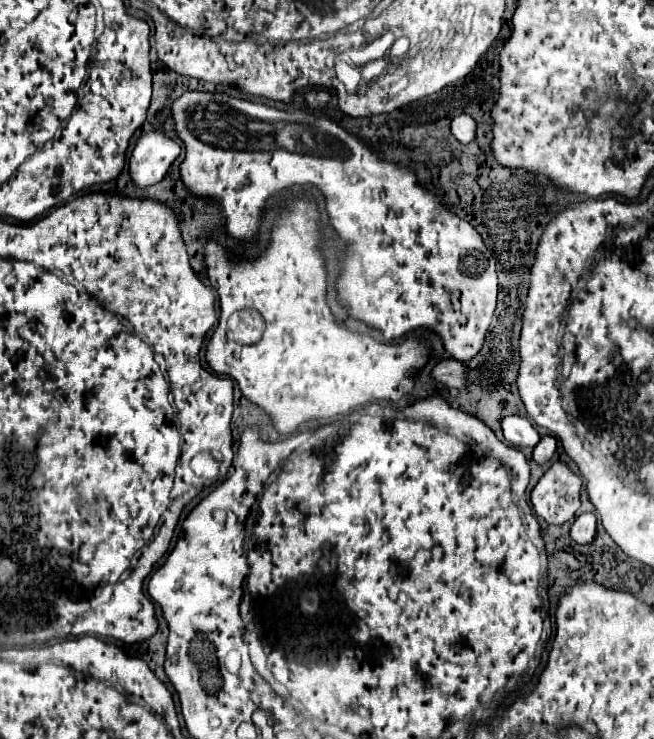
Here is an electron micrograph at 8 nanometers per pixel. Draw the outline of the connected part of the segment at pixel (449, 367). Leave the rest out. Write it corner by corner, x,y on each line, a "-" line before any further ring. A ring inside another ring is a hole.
445,359
437,363
431,371
431,377
447,387
463,389
465,385
465,369
463,369
463,363
459,363
457,359

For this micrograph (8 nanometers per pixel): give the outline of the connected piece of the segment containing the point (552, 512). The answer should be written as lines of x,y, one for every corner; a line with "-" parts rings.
555,461
531,491
535,515
551,525
569,521
581,505
581,477
577,477
567,463

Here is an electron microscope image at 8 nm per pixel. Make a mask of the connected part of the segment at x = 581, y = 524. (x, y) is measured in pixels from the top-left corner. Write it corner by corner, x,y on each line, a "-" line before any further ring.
581,513
571,527
573,541
591,543
595,537
595,521
597,521
597,517
593,513

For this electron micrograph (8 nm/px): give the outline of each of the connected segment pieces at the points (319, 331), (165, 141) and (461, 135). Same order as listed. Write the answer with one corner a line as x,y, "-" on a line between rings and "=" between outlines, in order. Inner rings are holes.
301,199
291,203
291,207
281,213
269,247
257,259
233,263
217,241
209,241
205,247
207,275
211,285
219,293
221,305
219,325
207,343
205,359
217,375
233,377
247,399
267,409
279,433
293,433
305,421
349,413
353,407
371,403
375,399
399,401
413,389
413,373
421,369
429,359
429,347
423,341
405,339
393,344
382,344
371,337
338,329
340,324
334,321
325,299
325,269
319,243
321,235
317,227
317,205
311,199
-
247,307
257,309
263,315
267,333
263,333
261,341
257,341
255,345
237,345
235,341
228,339
227,322
231,313
=
149,131
137,141
129,159
131,181
137,187
149,187
159,183
171,163
179,155
179,145
171,141
163,131
=
457,115
451,121
451,133
461,141
461,143
471,143
475,139
475,121
471,115

